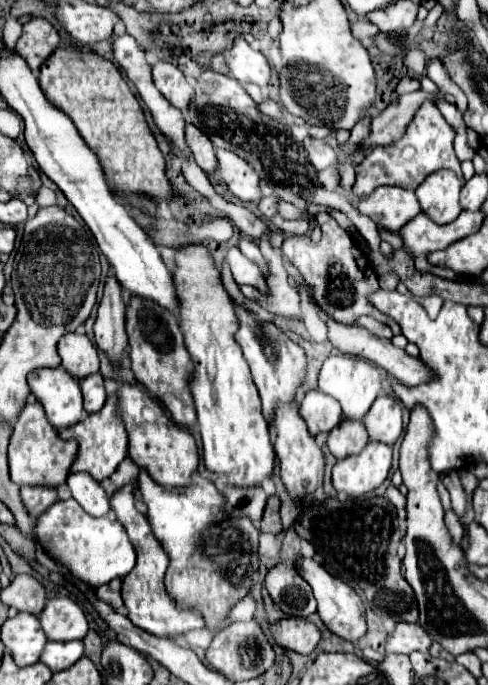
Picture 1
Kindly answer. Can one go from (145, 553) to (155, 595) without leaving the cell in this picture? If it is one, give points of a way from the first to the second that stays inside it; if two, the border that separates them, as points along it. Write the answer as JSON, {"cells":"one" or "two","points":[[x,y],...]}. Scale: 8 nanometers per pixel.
{"cells":"one","points":[[154,574]]}

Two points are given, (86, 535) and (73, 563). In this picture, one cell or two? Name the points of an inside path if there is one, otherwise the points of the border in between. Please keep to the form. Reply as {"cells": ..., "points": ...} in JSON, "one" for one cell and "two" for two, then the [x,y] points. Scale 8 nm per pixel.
{"cells":"one","points":[[92,545]]}

